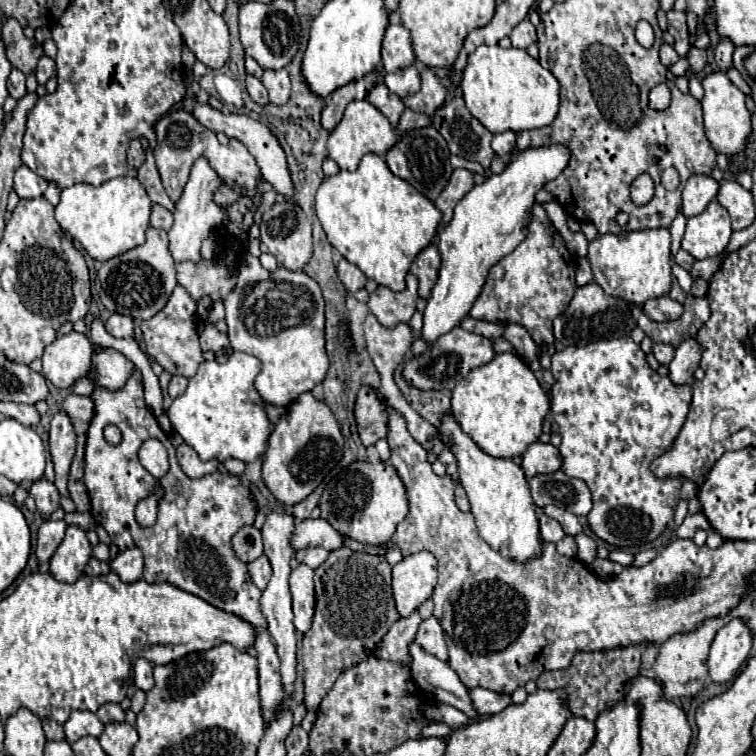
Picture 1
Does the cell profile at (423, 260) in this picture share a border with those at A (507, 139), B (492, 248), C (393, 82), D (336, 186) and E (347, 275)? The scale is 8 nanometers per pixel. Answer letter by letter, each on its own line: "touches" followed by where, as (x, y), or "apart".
A: apart
B: touches (439, 268)
C: apart
D: touches (418, 253)
E: apart

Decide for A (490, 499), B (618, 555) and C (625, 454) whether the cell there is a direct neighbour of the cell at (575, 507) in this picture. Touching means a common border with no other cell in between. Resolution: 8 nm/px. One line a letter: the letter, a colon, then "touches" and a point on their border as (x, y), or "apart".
A: touches (531, 496)
B: apart
C: touches (586, 486)

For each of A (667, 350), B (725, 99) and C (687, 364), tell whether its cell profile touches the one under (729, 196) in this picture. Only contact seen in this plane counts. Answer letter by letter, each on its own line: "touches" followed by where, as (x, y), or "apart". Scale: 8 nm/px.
A: apart
B: apart
C: apart

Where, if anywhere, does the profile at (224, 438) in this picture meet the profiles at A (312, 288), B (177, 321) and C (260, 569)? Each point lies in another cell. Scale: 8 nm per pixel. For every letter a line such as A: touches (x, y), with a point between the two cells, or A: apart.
A: touches (256, 375)
B: touches (196, 370)
C: apart

